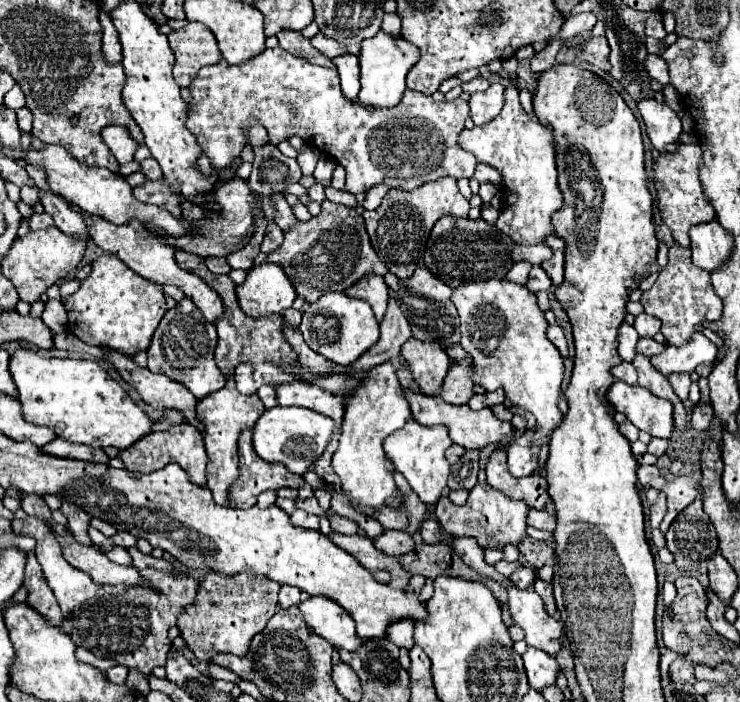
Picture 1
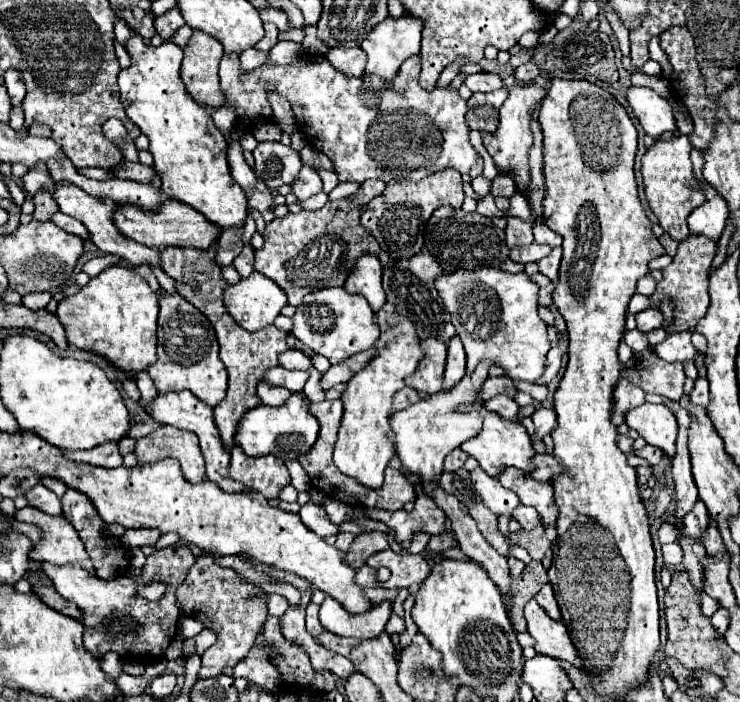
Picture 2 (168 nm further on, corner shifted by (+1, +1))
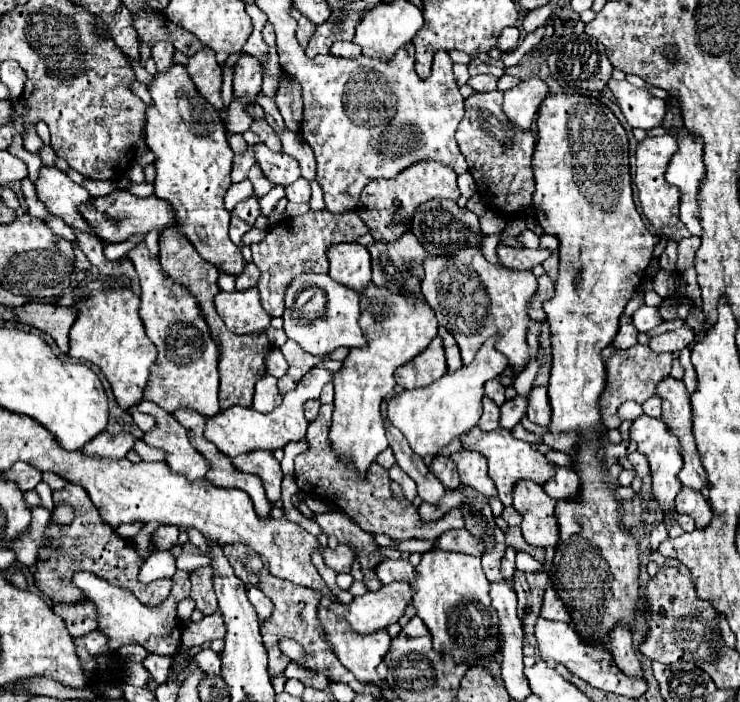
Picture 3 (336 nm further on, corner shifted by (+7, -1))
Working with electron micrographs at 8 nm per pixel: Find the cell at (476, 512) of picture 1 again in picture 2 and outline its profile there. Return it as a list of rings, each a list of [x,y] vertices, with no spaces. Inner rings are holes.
[[[475,467],[471,471],[471,481],[473,481],[473,487],[477,489],[477,493],[483,497],[483,503],[495,515],[511,513],[519,505],[517,495],[513,491],[505,489],[495,477],[489,477],[481,467]]]

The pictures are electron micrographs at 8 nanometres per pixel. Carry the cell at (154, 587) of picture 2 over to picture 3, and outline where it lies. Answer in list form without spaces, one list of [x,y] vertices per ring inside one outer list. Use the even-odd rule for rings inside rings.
[[[67,483],[63,489],[53,491],[53,499],[57,503],[69,503],[73,507],[75,517],[69,525],[51,523],[47,527],[47,537],[51,541],[51,547],[55,547],[59,551],[41,551],[41,561],[37,563],[37,573],[35,573],[35,585],[39,587],[39,591],[43,595],[53,599],[53,603],[83,601],[83,591],[79,591],[77,587],[71,587],[69,579],[75,571],[91,571],[101,579],[109,579],[109,583],[129,589],[145,605],[159,605],[163,599],[167,599],[167,595],[171,591],[171,579],[153,581],[149,585],[145,585],[137,579],[139,569],[141,569],[143,561],[147,559],[147,555],[153,553],[153,547],[149,549],[149,553],[141,555],[133,547],[133,541],[119,539],[119,535],[111,527],[107,527],[107,523],[103,523],[99,519],[95,505],[91,503],[89,495],[79,485]]]

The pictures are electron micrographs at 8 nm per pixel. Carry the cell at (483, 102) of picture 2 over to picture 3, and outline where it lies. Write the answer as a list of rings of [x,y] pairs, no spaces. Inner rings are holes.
[[[499,89],[475,93],[465,99],[465,115],[457,129],[457,143],[477,183],[477,193],[483,197],[483,201],[487,201],[487,207],[491,211],[509,219],[531,205],[531,195],[535,191],[531,163],[535,139],[531,133],[523,133],[515,127],[509,129],[501,105],[503,93]]]

